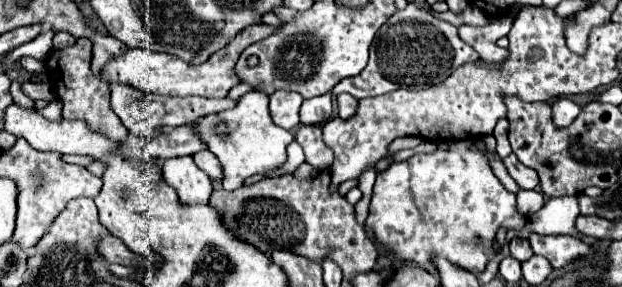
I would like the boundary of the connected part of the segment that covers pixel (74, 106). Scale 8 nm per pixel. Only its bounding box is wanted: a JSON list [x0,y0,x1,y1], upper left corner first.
[45,37,129,143]

